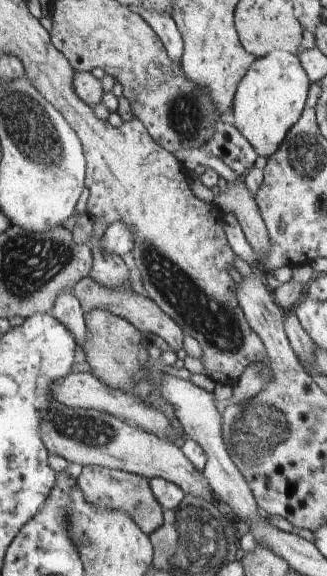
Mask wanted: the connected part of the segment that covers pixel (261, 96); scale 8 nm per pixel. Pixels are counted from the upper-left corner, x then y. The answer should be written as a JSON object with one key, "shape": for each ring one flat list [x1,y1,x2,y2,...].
{"shape":[[273,51,257,58,241,79,233,101,234,127,259,155,269,158,304,111,311,83,297,56]]}

